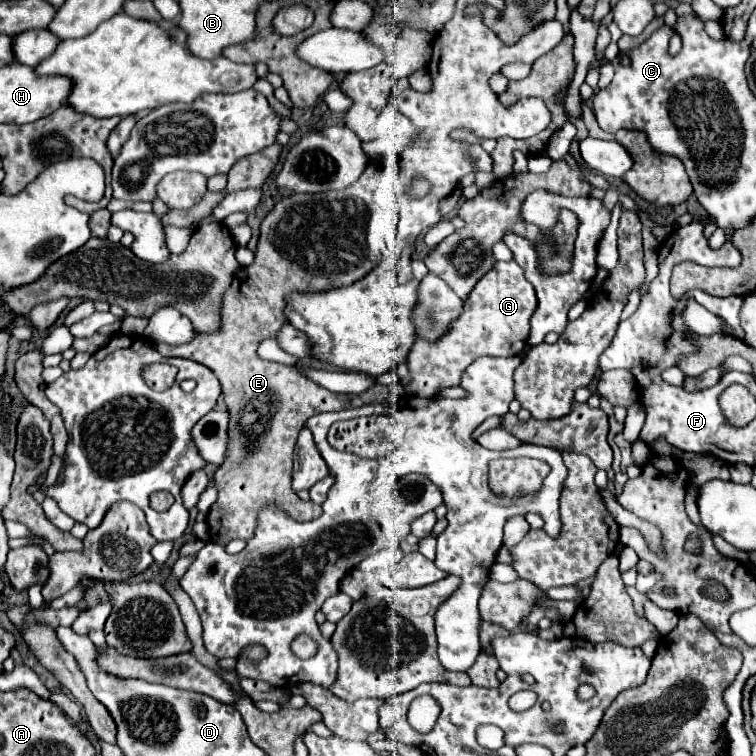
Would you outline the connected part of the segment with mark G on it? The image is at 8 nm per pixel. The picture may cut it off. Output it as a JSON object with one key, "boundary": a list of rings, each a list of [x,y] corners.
{"boundary":[[[515,260],[495,262],[495,266],[477,282],[469,298],[465,300],[463,314],[453,322],[449,334],[429,344],[421,338],[415,340],[407,366],[411,382],[405,386],[409,396],[431,398],[439,388],[457,386],[463,370],[479,356],[517,356],[527,348],[529,318],[537,306],[535,290],[525,282],[521,266]]]}

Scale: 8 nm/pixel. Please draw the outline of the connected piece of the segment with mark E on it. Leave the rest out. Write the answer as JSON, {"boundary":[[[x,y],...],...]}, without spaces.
{"boundary":[[[366,167],[359,180],[345,190],[291,194],[277,202],[261,222],[255,260],[245,268],[245,278],[235,278],[223,294],[219,330],[207,334],[197,332],[191,342],[179,346],[153,342],[161,356],[179,356],[207,366],[219,378],[229,410],[227,454],[213,474],[219,498],[207,514],[209,542],[225,546],[233,538],[251,538],[259,524],[257,514],[267,504],[277,504],[297,522],[309,522],[321,516],[321,506],[303,502],[291,490],[293,446],[307,418],[351,408],[357,398],[329,392],[285,364],[265,362],[255,350],[259,340],[275,336],[275,330],[285,324],[283,300],[287,292],[321,292],[353,284],[367,276],[395,248],[415,246],[417,236],[413,238],[411,226],[401,224],[411,214],[401,212],[397,205],[395,216],[393,200],[389,210],[379,204],[369,206],[369,180],[371,168]]]}

